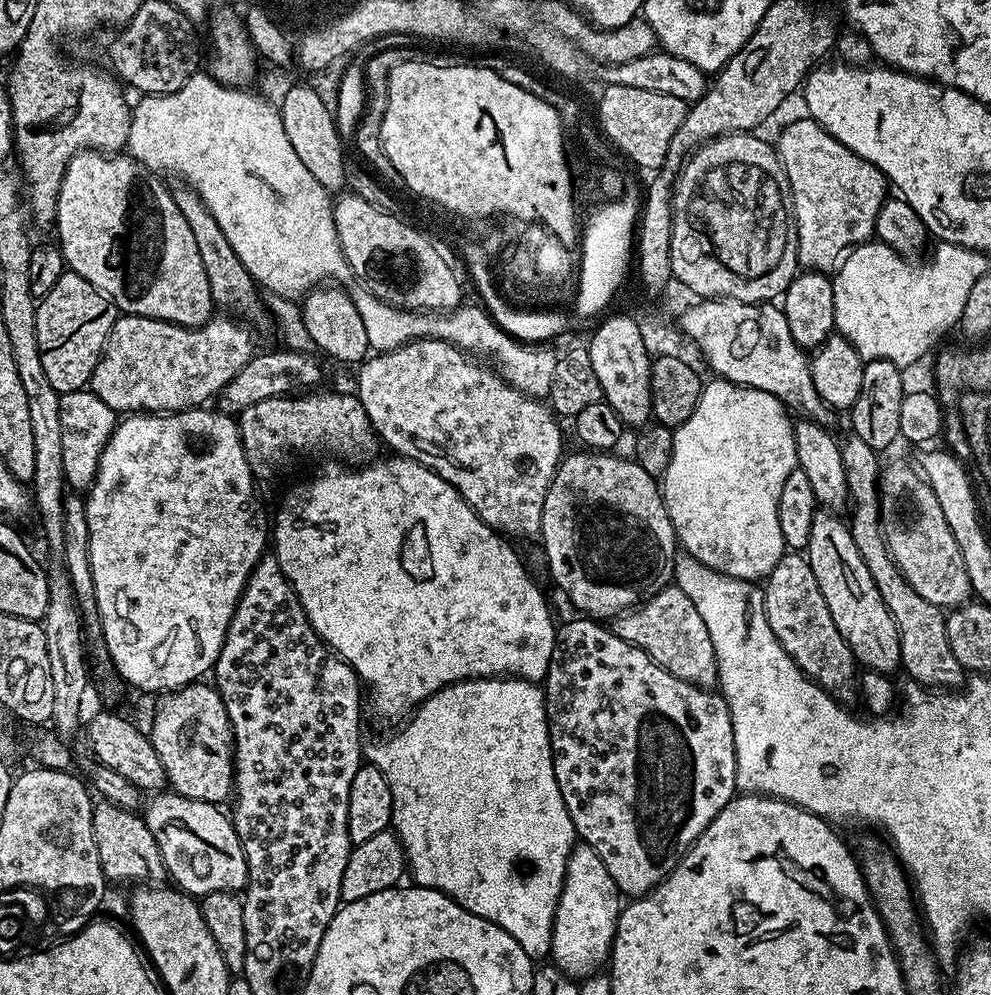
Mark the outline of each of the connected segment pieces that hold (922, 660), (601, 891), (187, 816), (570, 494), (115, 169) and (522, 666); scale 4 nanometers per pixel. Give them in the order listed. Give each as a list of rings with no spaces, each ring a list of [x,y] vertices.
[[[849,433],[848,436],[843,439],[840,447],[851,498],[852,520],[849,519],[847,525],[854,538],[854,546],[858,546],[858,554],[862,554],[862,562],[866,562],[866,570],[870,570],[870,578],[874,578],[882,594],[882,602],[886,602],[898,626],[903,671],[908,671],[907,679],[917,684],[937,690],[955,689],[963,685],[966,673],[958,658],[954,658],[954,650],[950,650],[950,642],[946,638],[945,613],[937,604],[926,602],[926,598],[922,598],[922,594],[918,594],[918,590],[906,582],[884,541],[884,531],[880,525],[879,474],[882,468],[877,458],[879,455],[856,433]]]
[[[577,843],[566,862],[562,894],[558,898],[552,927],[552,950],[555,967],[573,978],[587,978],[597,971],[600,963],[609,959],[616,923],[622,911],[620,887],[610,878],[606,862],[589,844]]]
[[[171,790],[153,795],[142,808],[146,826],[154,834],[154,842],[158,842],[167,875],[176,879],[177,889],[193,898],[202,898],[211,892],[239,893],[248,886],[244,847],[229,813],[220,811],[224,810],[206,802],[185,803]]]
[[[579,450],[580,452],[569,451],[567,455],[561,459],[559,468],[556,469],[554,478],[550,482],[548,487],[548,493],[546,494],[546,502],[542,506],[542,522],[540,523],[540,535],[538,537],[539,543],[544,543],[544,556],[548,559],[548,572],[552,575],[552,580],[561,588],[562,591],[568,595],[568,600],[577,608],[577,613],[583,614],[588,618],[604,618],[600,616],[609,616],[609,618],[615,618],[620,615],[621,612],[627,612],[629,610],[635,609],[637,606],[644,603],[645,600],[648,600],[654,594],[658,594],[662,589],[669,587],[673,583],[674,577],[676,575],[676,562],[678,559],[678,541],[676,538],[676,531],[674,526],[670,522],[668,517],[668,511],[664,505],[664,494],[661,488],[661,485],[658,483],[658,480],[652,477],[650,474],[646,474],[646,471],[642,470],[642,466],[636,463],[635,459],[628,458],[628,460],[623,460],[620,456],[612,456],[616,454],[609,454],[608,452],[597,452],[595,450]]]
[[[99,150],[77,152],[62,178],[55,228],[60,235],[58,247],[64,255],[65,265],[104,293],[121,313],[148,316],[152,320],[165,320],[187,328],[197,328],[212,319],[214,305],[210,282],[198,255],[194,233],[186,218],[182,218],[182,210],[174,206],[171,187],[133,156]]]
[[[389,455],[389,460],[373,459],[363,466],[356,466],[353,472],[332,468],[321,476],[313,478],[309,484],[300,484],[284,500],[284,505],[274,516],[274,527],[270,532],[270,540],[276,544],[274,559],[280,564],[284,579],[292,585],[296,597],[312,629],[320,635],[320,639],[356,671],[356,675],[372,691],[372,702],[378,715],[388,720],[407,717],[409,713],[420,707],[424,701],[446,686],[456,684],[459,680],[483,680],[490,676],[519,678],[540,682],[547,677],[552,651],[556,645],[557,625],[552,624],[552,612],[544,601],[538,585],[532,581],[530,573],[524,569],[520,556],[511,548],[509,541],[501,533],[495,532],[434,470],[422,466],[404,456]]]

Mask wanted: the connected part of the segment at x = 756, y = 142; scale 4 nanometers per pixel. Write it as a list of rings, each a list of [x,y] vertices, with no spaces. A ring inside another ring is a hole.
[[[733,132],[731,136],[720,136],[716,140],[709,140],[700,145],[683,161],[678,175],[674,180],[672,190],[672,237],[670,238],[670,258],[672,259],[672,274],[678,281],[681,280],[692,292],[697,292],[700,298],[727,298],[741,300],[747,304],[772,302],[783,297],[785,290],[790,286],[792,277],[797,275],[798,261],[796,258],[796,242],[794,239],[794,217],[790,207],[788,194],[788,179],[780,159],[776,156],[776,149],[771,143],[759,140],[756,134]]]

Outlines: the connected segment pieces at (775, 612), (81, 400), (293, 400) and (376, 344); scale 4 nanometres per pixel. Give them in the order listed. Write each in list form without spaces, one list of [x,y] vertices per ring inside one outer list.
[[[800,554],[783,556],[778,566],[774,566],[772,573],[767,576],[763,590],[764,613],[770,622],[770,630],[774,630],[774,638],[778,638],[786,654],[790,654],[790,658],[804,671],[804,675],[816,681],[825,692],[831,692],[841,702],[848,702],[858,676],[858,665],[850,646],[846,646],[846,638],[838,634],[838,626],[834,626],[834,618],[830,618],[830,606],[826,606],[826,598],[822,598],[822,590],[818,590],[818,578],[814,578],[814,570],[810,570],[807,559]]]
[[[79,388],[73,392],[61,392],[59,425],[62,426],[62,468],[67,485],[74,490],[87,490],[96,481],[102,452],[110,442],[118,423],[118,413],[91,390]]]
[[[318,391],[266,398],[239,414],[242,450],[257,481],[270,479],[279,468],[294,463],[303,452],[312,456],[356,460],[352,462],[368,462],[377,455],[378,437],[358,396]]]
[[[353,291],[351,297],[358,306],[358,314],[362,314],[368,347],[373,353],[389,352],[408,344],[411,340],[449,340],[456,348],[463,348],[469,354],[479,354],[481,357],[493,356],[497,364],[495,367],[504,381],[513,384],[519,392],[537,398],[546,398],[550,394],[550,382],[554,382],[554,366],[558,352],[550,348],[552,346],[545,346],[543,343],[525,343],[504,332],[483,307],[461,306],[449,312],[409,312],[407,308],[383,304],[373,292],[359,291]]]

